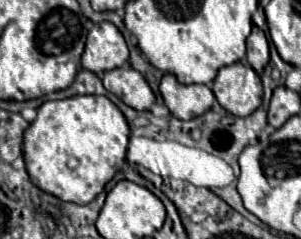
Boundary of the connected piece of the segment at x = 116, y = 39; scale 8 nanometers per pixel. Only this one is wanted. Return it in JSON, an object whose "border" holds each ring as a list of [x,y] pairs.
{"border":[[[97,23],[89,35],[85,53],[81,57],[81,65],[91,73],[105,73],[117,67],[127,65],[129,49],[121,35],[121,31],[113,23]]]}

